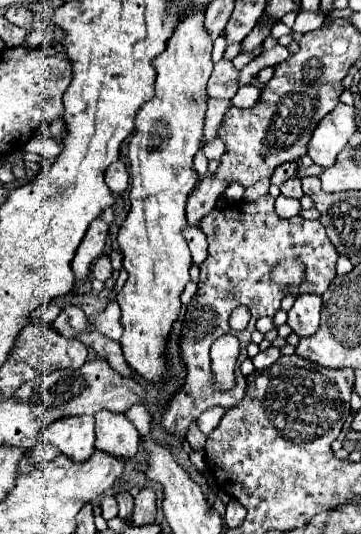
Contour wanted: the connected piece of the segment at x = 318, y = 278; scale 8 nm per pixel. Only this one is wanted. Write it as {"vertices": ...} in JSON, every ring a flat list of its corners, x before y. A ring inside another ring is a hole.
{"vertices":[[265,195,257,201,237,201,225,207,213,209,211,215,203,217,199,229,207,235,209,255,201,265,201,277,197,283,197,293,187,305,187,315,181,329,181,359,185,365,185,383,173,397,165,403,161,413,163,429,177,441,185,441,187,429,199,419,199,415,215,405,231,409,239,405,247,395,247,379,241,375,237,387,231,393,219,393,211,389,211,363,209,347,211,343,225,335,237,335,241,341,241,361,247,359,247,345,251,343,251,333,255,323,263,315,275,315,281,307,281,299,289,293,315,293,323,295,335,277,337,249,331,245,321,221,307,221,301,215,291,219,281,219,275,213,273,197],[283,259,299,259,305,265,305,279,299,285,279,285,271,279,273,269],[245,305,251,311,251,321,247,329,235,331,229,325,229,315,235,307]]}

